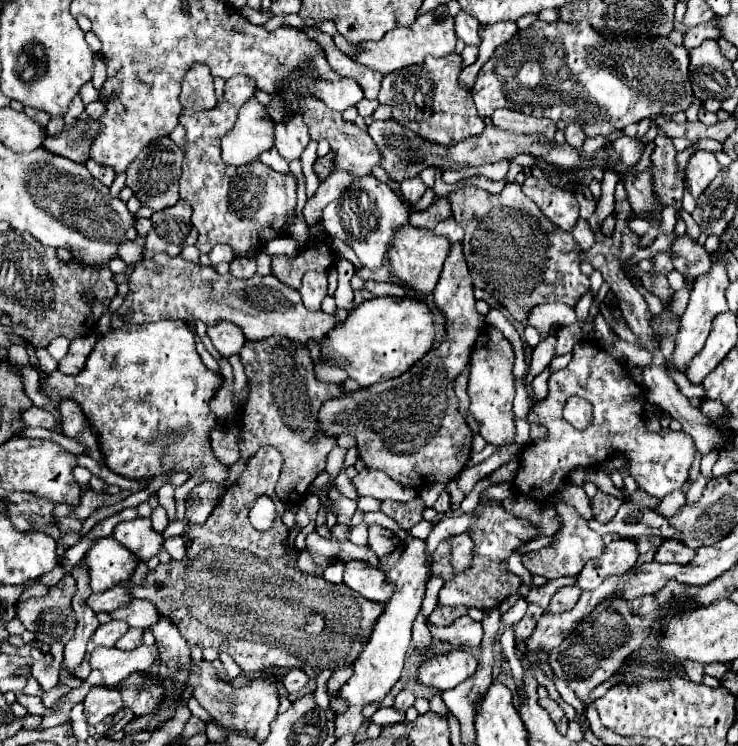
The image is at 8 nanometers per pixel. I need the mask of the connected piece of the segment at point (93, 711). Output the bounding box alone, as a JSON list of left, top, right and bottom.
[84,686,122,724]

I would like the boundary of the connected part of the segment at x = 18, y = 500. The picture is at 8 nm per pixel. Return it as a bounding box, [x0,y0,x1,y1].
[4,492,68,560]

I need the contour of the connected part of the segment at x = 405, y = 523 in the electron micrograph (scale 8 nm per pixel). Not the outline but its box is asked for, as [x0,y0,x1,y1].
[380,496,424,530]

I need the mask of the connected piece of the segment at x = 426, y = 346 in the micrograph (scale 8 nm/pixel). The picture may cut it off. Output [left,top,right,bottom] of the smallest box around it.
[320,296,434,386]

